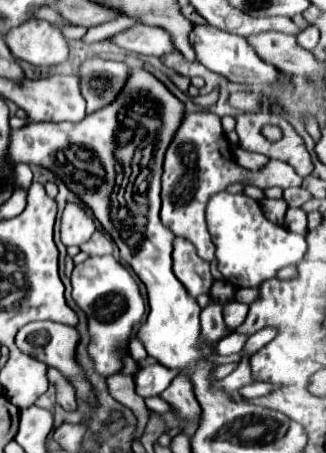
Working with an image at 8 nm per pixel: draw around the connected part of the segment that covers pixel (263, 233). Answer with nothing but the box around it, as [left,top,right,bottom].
[207,191,307,287]

